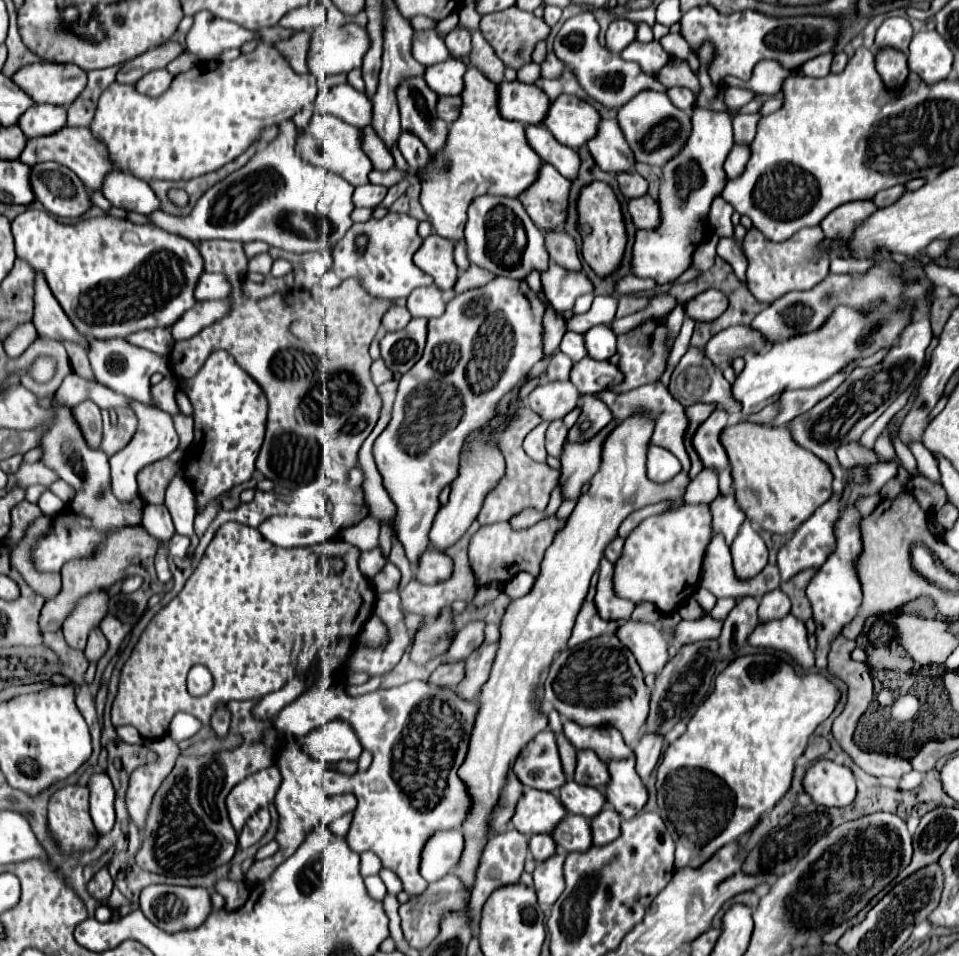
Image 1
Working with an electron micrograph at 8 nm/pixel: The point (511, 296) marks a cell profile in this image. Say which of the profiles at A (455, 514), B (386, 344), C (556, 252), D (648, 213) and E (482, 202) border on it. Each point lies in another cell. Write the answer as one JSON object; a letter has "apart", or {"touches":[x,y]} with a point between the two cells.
{"A":{"touches":[480,426]},"B":{"touches":[423,349]},"C":"apart","D":"apart","E":{"touches":[511,277]}}

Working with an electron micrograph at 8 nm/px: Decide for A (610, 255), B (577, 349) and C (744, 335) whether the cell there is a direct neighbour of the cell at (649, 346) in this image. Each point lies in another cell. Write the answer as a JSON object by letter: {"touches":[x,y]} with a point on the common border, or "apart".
{"A":"apart","B":"apart","C":"apart"}

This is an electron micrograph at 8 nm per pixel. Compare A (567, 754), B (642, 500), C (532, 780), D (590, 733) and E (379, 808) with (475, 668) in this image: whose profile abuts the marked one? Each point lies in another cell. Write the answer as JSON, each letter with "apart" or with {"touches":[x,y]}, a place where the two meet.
{"A":"apart","B":{"touches":[490,670]},"C":"apart","D":"apart","E":{"touches":[462,695]}}

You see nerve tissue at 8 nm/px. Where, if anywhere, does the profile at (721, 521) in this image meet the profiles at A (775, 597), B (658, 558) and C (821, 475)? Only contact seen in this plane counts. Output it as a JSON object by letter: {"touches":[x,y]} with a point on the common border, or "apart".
{"A":"apart","B":{"touches":[710,520]},"C":{"touches":[739,505]}}

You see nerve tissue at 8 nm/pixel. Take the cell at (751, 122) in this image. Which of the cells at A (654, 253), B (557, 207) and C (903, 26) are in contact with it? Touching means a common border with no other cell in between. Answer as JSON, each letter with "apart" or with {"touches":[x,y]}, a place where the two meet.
{"A":{"touches":[732,130]},"B":"apart","C":"apart"}

